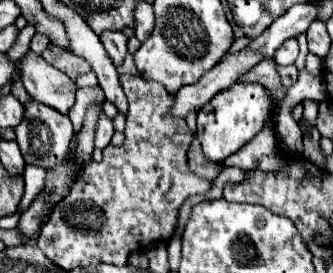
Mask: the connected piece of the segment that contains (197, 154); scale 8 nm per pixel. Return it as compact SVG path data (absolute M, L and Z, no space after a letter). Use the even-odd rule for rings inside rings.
M197 138L191 142L191 148L189 148L187 158L189 158L189 168L191 168L191 172L195 172L197 176L203 176L205 180L217 178L219 172L221 172L221 168L223 168L221 164L213 162L213 160L207 160L207 158L203 156L203 150L201 150L201 144L199 144Z

